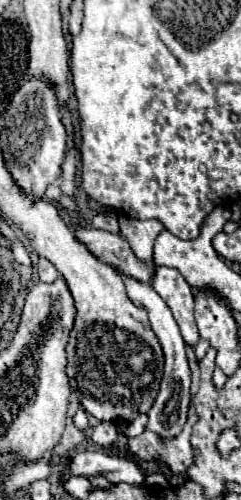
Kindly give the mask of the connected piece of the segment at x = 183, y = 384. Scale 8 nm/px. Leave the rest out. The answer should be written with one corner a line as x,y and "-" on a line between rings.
124,279
126,283
126,293
130,297
130,301
142,309
148,311
150,317
150,325
156,333
156,337
162,343
164,349
164,357
166,357
166,365
164,365
164,375
160,381
160,391
158,397
152,405
152,409
148,411
148,425
146,429
162,435
162,437
174,437
182,431
184,423
186,423
186,411
188,411
188,401
190,401
190,367
188,367
188,359
186,359
186,349
184,349
184,339
178,331
178,323
172,317
168,305
160,299
160,295
148,285
148,283
140,283
136,279

